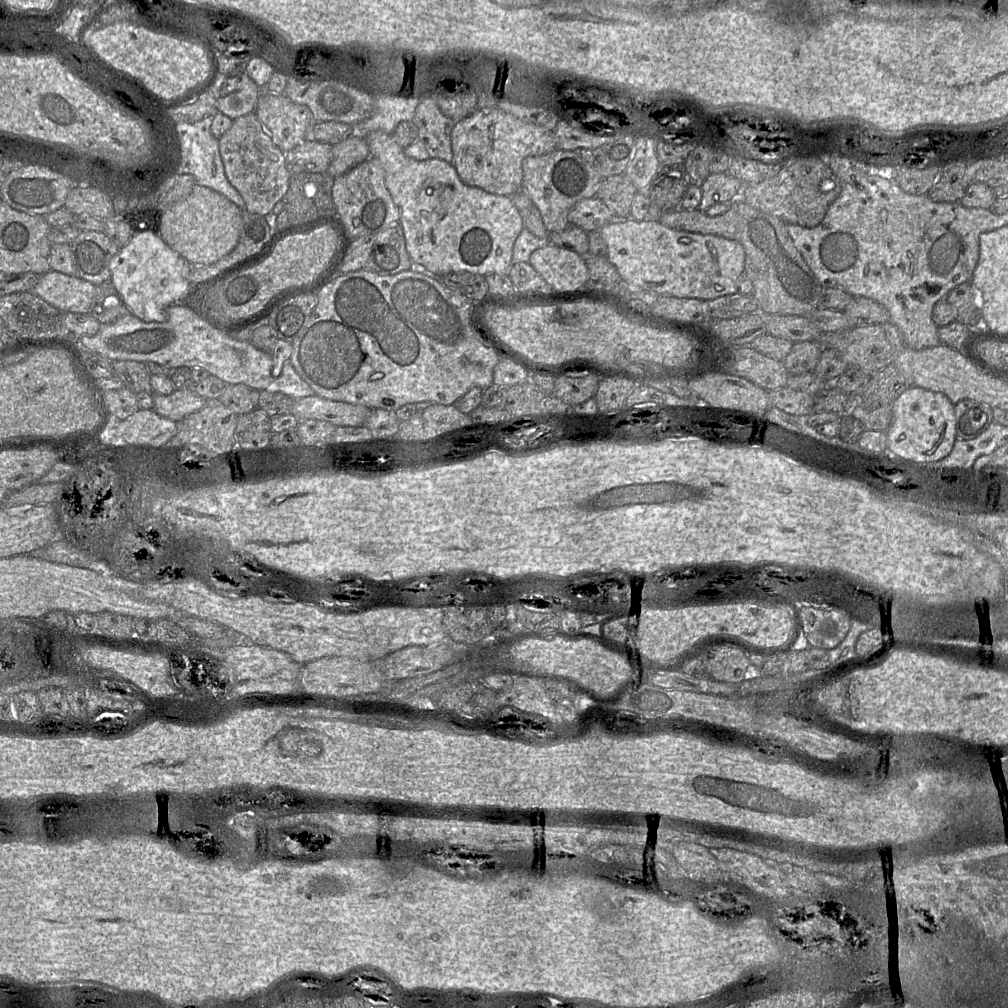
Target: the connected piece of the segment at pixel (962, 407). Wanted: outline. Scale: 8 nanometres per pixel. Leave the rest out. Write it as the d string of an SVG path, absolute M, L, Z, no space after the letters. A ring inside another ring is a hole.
M961 400L954 405L956 438L973 439L993 421L992 408L984 403Z

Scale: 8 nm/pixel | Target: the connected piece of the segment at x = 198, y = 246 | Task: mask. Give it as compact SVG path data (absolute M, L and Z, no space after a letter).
M196 184L190 195L161 213L159 227L163 241L187 262L211 265L232 252L238 244L242 229L242 209L224 195Z

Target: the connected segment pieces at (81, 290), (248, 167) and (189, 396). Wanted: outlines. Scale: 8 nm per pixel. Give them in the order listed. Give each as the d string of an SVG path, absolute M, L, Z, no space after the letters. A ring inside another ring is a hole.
M50 270L39 277L32 291L24 292L33 292L61 312L87 314L90 313L96 286L78 276L69 276L58 271Z
M254 111L233 120L231 128L219 138L219 151L226 177L242 196L246 210L266 216L287 192L288 155L273 143Z
M177 389L170 395L153 392L152 397L152 410L174 422L199 411L206 403L206 399L197 395L192 389Z

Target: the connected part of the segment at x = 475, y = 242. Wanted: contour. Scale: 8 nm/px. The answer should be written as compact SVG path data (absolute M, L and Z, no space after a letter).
M372 131L365 139L370 157L377 159L385 171L385 184L400 210L399 223L403 229L406 251L413 262L438 276L451 272L508 275L513 244L523 228L521 215L511 196L490 193L464 184L454 166L444 160L429 158L418 161L406 156L404 149L393 140L391 134Z

